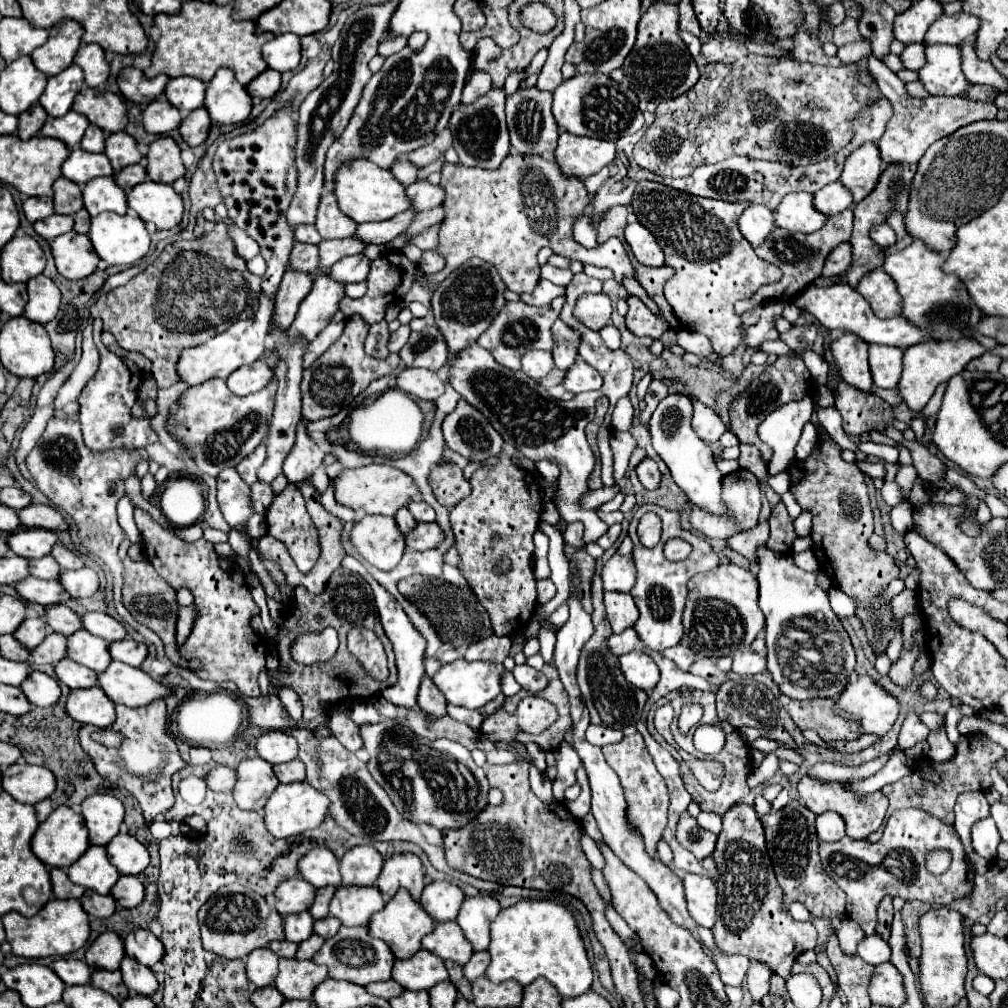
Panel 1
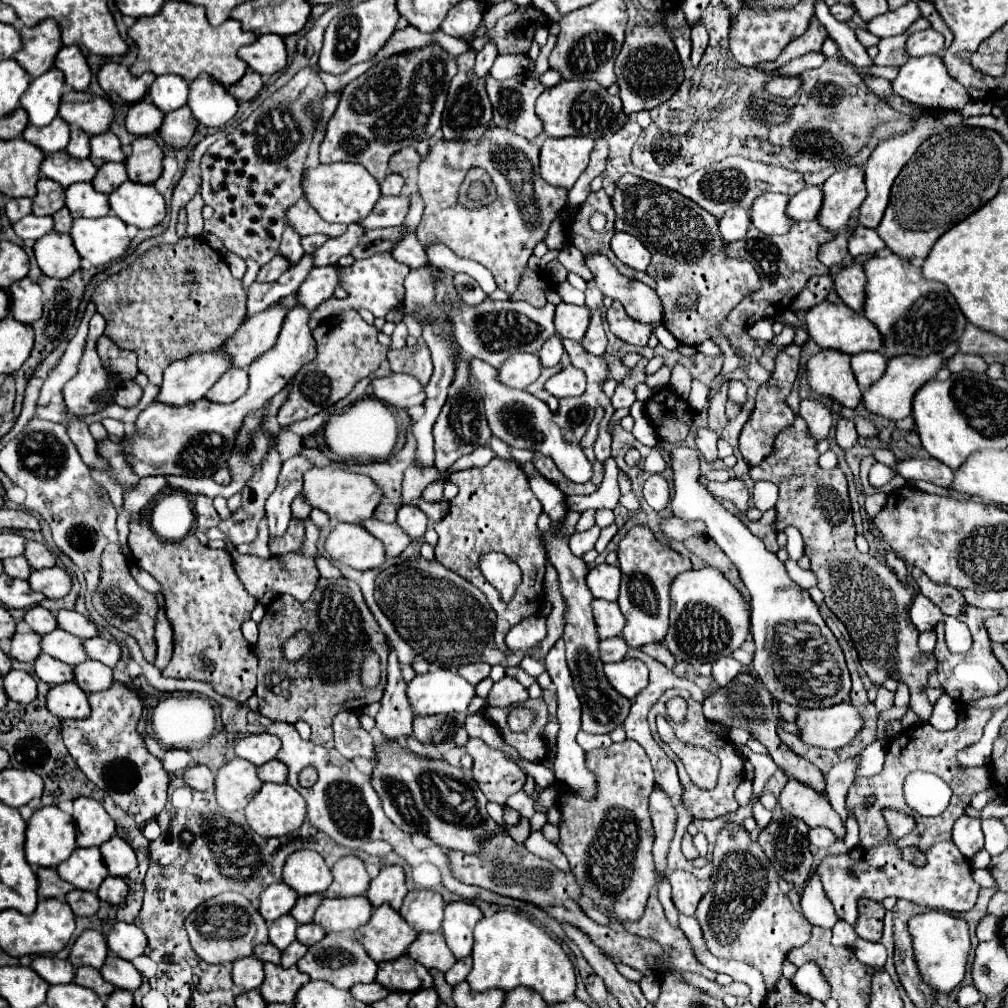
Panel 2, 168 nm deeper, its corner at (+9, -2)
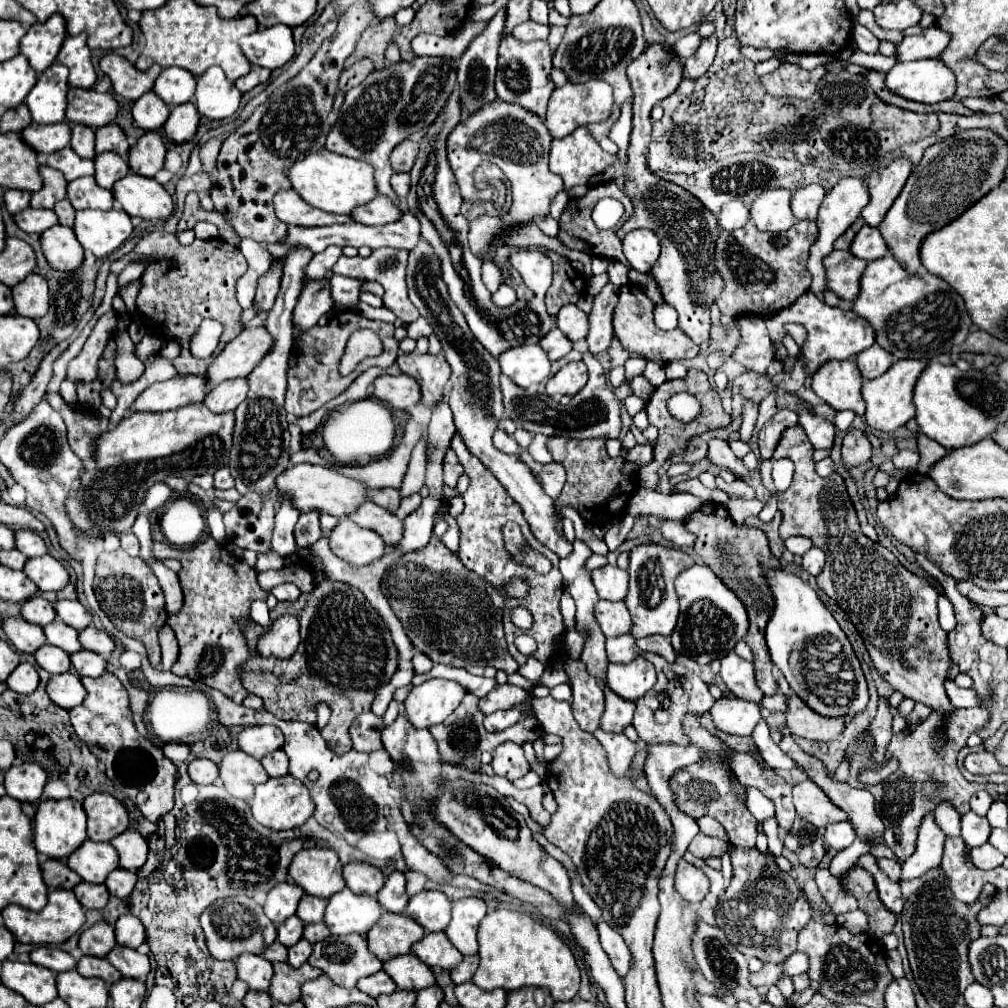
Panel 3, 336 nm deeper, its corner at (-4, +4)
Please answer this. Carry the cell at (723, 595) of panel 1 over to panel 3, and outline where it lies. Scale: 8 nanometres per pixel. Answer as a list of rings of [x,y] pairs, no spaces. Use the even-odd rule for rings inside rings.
[[[690,566],[676,578],[676,594],[680,598],[678,624],[670,636],[676,654],[688,656],[698,664],[710,664],[730,654],[738,640],[748,632],[748,614],[732,590],[728,590],[708,566]]]

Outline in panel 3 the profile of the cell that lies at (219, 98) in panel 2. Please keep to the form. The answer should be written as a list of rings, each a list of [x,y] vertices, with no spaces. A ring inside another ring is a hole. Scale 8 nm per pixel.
[[[212,66],[196,78],[194,104],[202,116],[210,120],[222,120],[238,110],[240,92],[232,82],[228,82],[220,66]]]

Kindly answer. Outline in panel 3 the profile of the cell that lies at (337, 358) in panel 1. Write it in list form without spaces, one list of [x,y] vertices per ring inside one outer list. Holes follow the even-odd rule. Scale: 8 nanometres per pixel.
[[[356,312],[334,314],[326,326],[314,326],[312,330],[308,330],[304,334],[304,338],[300,338],[300,344],[302,344],[300,358],[296,360],[296,366],[292,366],[292,370],[288,370],[288,390],[286,390],[286,404],[284,404],[286,412],[290,416],[296,416],[296,418],[312,414],[314,410],[322,408],[328,400],[342,394],[354,382],[354,378],[358,374],[362,374],[366,368],[370,368],[370,366],[382,366],[382,368],[392,366],[396,362],[396,356],[398,356],[398,342],[394,338],[394,326],[388,322],[380,322],[380,320],[368,320]],[[360,328],[374,330],[384,344],[384,352],[378,358],[368,358],[368,360],[360,362],[350,376],[342,378],[338,374],[338,362],[344,354],[344,346],[346,346],[350,334],[354,330],[360,330]]]

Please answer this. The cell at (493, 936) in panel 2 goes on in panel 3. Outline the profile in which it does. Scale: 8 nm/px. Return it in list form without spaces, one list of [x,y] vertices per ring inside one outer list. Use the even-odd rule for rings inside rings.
[[[494,910],[478,926],[480,966],[472,982],[482,990],[502,988],[506,992],[524,986],[548,988],[554,1000],[570,1000],[578,994],[580,970],[570,948],[546,926],[528,914],[514,910]]]

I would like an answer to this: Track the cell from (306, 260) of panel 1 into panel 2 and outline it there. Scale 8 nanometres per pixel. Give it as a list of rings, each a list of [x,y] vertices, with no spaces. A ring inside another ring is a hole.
[[[275,256],[269,264],[265,264],[261,270],[259,270],[259,276],[257,276],[257,280],[261,280],[261,282],[273,282],[273,280],[277,280],[283,272],[287,272],[291,266],[287,264],[287,260],[283,260],[283,256]]]

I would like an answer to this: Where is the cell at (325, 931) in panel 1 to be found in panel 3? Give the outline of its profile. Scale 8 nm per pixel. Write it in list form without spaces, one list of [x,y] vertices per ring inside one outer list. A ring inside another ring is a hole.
[[[318,922],[318,924],[306,924],[302,936],[304,936],[310,944],[316,944],[316,942],[328,938],[328,936],[330,936],[330,930],[328,930],[328,926],[326,926],[324,922]]]

